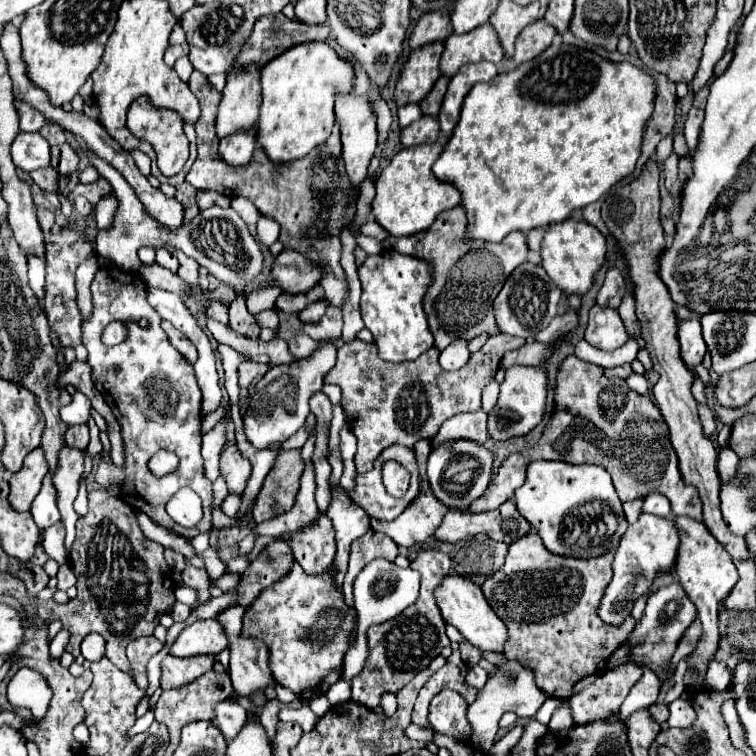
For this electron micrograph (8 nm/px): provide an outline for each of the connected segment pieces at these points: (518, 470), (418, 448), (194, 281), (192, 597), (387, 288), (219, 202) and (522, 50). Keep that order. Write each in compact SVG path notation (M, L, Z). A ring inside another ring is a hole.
M577 356L565 358L559 368L555 412L541 440L529 450L529 459L522 453L510 455L501 464L497 478L489 484L485 494L471 504L469 512L495 510L509 500L525 482L525 470L533 460L601 464L613 476L613 486L623 502L645 498L649 492L659 492L671 502L673 514L701 520L701 502L697 490L683 484L677 454L669 442L669 428L651 396L641 396L629 390L621 378L605 378L603 368L587 364Z
M419 440L415 444L415 452L417 452L417 460L419 460L419 468L421 468L421 486L425 492L427 490L427 478L425 478L425 462L427 462L427 456L431 452L431 440Z
M173 250L173 254L179 258L179 278L183 278L185 282L189 282L195 290L199 290L199 264L193 258L187 258L181 250Z
M181 586L181 588L175 590L175 598L177 598L177 602L183 602L183 604L191 606L197 600L197 592L191 590L191 588L187 588L187 586ZM177 592L181 592L181 594L177 594Z
M387 250L359 266L361 280L361 312L365 316L365 328L373 334L379 358L385 362L409 362L419 358L433 346L433 336L423 312L423 294L431 284L431 266L417 258L403 256L397 250Z
M201 190L201 192L197 192L197 206L199 206L199 210L211 208L211 206L229 208L229 198L223 194L215 194L211 190Z
M543 18L539 22L533 22L531 26L525 26L515 42L515 56L513 56L515 64L523 64L539 56L545 48L551 46L555 34L557 30L551 24L547 24Z

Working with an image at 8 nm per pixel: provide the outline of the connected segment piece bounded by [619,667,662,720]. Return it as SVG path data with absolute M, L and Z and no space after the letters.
M641 667L642 676L631 688L620 707L619 718L626 720L633 712L649 707L657 701L662 682L648 668Z

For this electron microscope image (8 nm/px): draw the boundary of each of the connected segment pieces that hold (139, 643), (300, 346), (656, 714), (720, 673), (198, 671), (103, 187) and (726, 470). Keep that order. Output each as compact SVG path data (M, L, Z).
M141 636L139 640L135 640L133 644L127 646L127 658L135 670L133 678L135 684L141 690L147 690L149 682L147 682L147 662L151 656L155 656L157 652L161 652L163 644L155 638L155 636Z
M299 334L299 336L289 340L289 350L297 358L307 358L307 356L311 356L317 350L317 342L313 338L309 338L307 334Z
M654 704L649 707L649 712L652 718L659 724L668 720L669 709L668 706L663 704Z
M711 662L707 670L707 688L711 690L727 690L731 682L731 672L723 662Z
M167 656L161 662L161 690L171 690L193 682L213 668L213 658L195 656L195 658L175 658Z
M99 178L99 180L93 182L93 184L79 184L79 186L71 192L69 198L75 198L75 196L79 196L79 194L83 194L91 204L97 204L101 198L113 194L113 188L109 186L109 182L107 182L105 178Z
M721 448L717 470L723 482L729 482L731 474L737 474L737 466L739 466L739 456L731 448Z

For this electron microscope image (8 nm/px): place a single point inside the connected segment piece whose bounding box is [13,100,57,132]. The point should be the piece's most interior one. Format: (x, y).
(32, 120)

